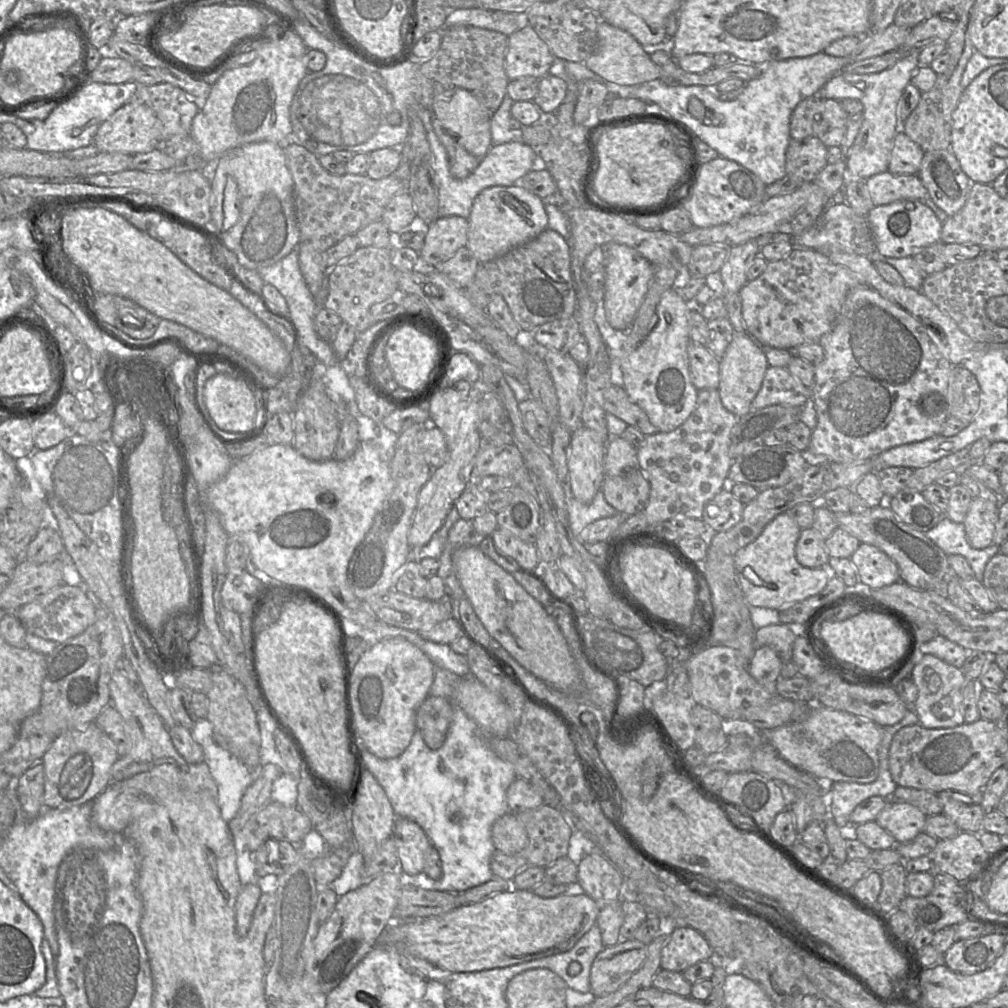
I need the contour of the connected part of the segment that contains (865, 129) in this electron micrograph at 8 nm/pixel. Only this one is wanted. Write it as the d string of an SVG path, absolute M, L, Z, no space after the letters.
M909 52L893 66L871 74L851 74L839 72L832 76L818 91L825 99L860 100L863 105L863 121L853 145L844 157L845 184L847 180L866 180L869 177L888 170L895 135L900 130L897 119L897 105L904 88L918 68L915 52Z

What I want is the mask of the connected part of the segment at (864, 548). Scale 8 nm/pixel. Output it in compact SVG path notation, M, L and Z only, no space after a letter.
M861 543L850 557L859 578L859 588L879 589L900 581L896 563L882 550Z

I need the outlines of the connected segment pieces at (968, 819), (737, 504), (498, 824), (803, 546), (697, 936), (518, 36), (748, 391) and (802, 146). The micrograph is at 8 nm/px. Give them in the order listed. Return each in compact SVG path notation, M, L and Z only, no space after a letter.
M940 791L936 794L943 805L942 813L954 822L960 831L970 832L972 834L980 834L984 831L982 821L986 811L980 804L974 804L969 796L957 791Z
M725 486L711 500L705 503L702 520L709 528L709 533L723 532L731 529L742 518L744 504L730 492L732 486Z
M508 812L496 820L491 835L496 851L506 855L515 855L528 845L526 829L514 812Z
M812 527L801 530L795 555L799 564L807 568L827 567L830 559L825 539Z
M689 926L665 927L671 928L670 935L662 948L661 969L683 973L687 968L700 961L714 960L714 952L706 938Z
M529 24L508 36L505 56L505 72L509 80L521 77L534 77L540 79L549 73L549 69L552 66L554 59L555 58L547 44L537 35Z
M737 333L727 347L723 357L719 360L720 382L718 391L726 410L737 417L750 412L752 400L761 388L769 364L765 350L748 333Z
M815 136L790 141L786 150L786 176L797 178L800 184L813 181L828 164L828 148Z

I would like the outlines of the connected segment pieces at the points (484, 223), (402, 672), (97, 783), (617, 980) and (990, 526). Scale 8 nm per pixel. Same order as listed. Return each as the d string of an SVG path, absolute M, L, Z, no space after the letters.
M519 184L484 189L475 198L468 221L466 248L480 263L493 261L530 242L546 230L548 225L543 200Z
M393 637L389 639L380 640L371 645L359 658L357 663L355 663L355 661L351 663L348 676L348 701L350 706L352 729L358 740L361 750L362 747L365 747L370 753L383 759L395 758L405 751L405 749L409 746L412 736L417 729L416 727L417 710L421 705L421 703L429 695L430 687L434 682L436 669L437 667L435 666L435 664L423 651L421 651L418 647L416 647L414 644L412 644L403 637Z
M95 722L82 729L72 729L61 733L41 760L45 774L43 804L51 809L68 809L92 803L111 782L112 767L118 759L119 755L114 742Z
M630 939L604 948L594 959L590 971L590 992L603 997L618 990L642 966L647 945Z
M973 498L963 525L968 543L975 549L984 549L993 544L998 507L987 500Z

